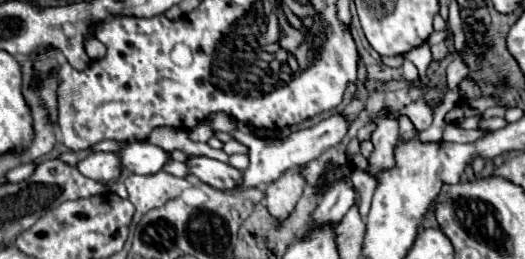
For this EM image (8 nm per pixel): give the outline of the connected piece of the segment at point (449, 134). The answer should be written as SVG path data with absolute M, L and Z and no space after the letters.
M458 126L444 128L444 140L446 142L474 142L480 136L484 136L484 132L480 132L480 130L462 130Z

